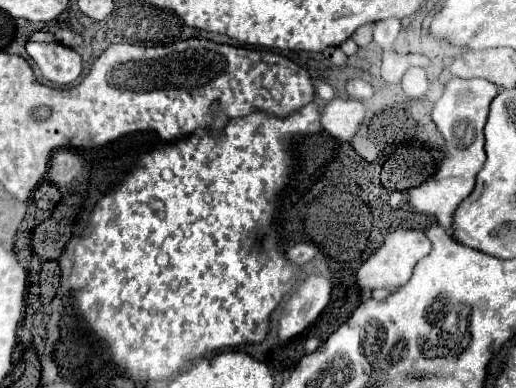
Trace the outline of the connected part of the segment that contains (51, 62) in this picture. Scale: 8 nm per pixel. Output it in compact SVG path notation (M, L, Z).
M27 42L25 48L45 80L53 84L71 84L81 76L83 60L73 48L59 42Z

